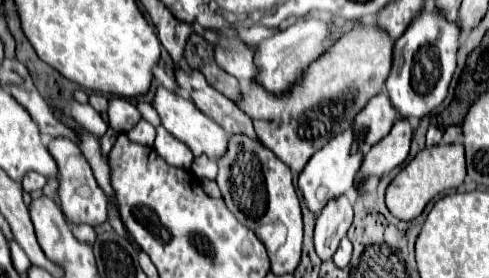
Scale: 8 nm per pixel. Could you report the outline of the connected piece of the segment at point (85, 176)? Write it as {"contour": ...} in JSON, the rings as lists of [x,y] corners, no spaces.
{"contour":[[[52,139],[48,143],[50,155],[58,163],[58,181],[60,181],[60,201],[62,201],[62,211],[68,219],[68,223],[88,223],[92,227],[102,225],[108,217],[108,197],[104,191],[100,191],[92,169],[88,167],[86,157],[82,155],[80,147],[72,143],[72,139]]]}

